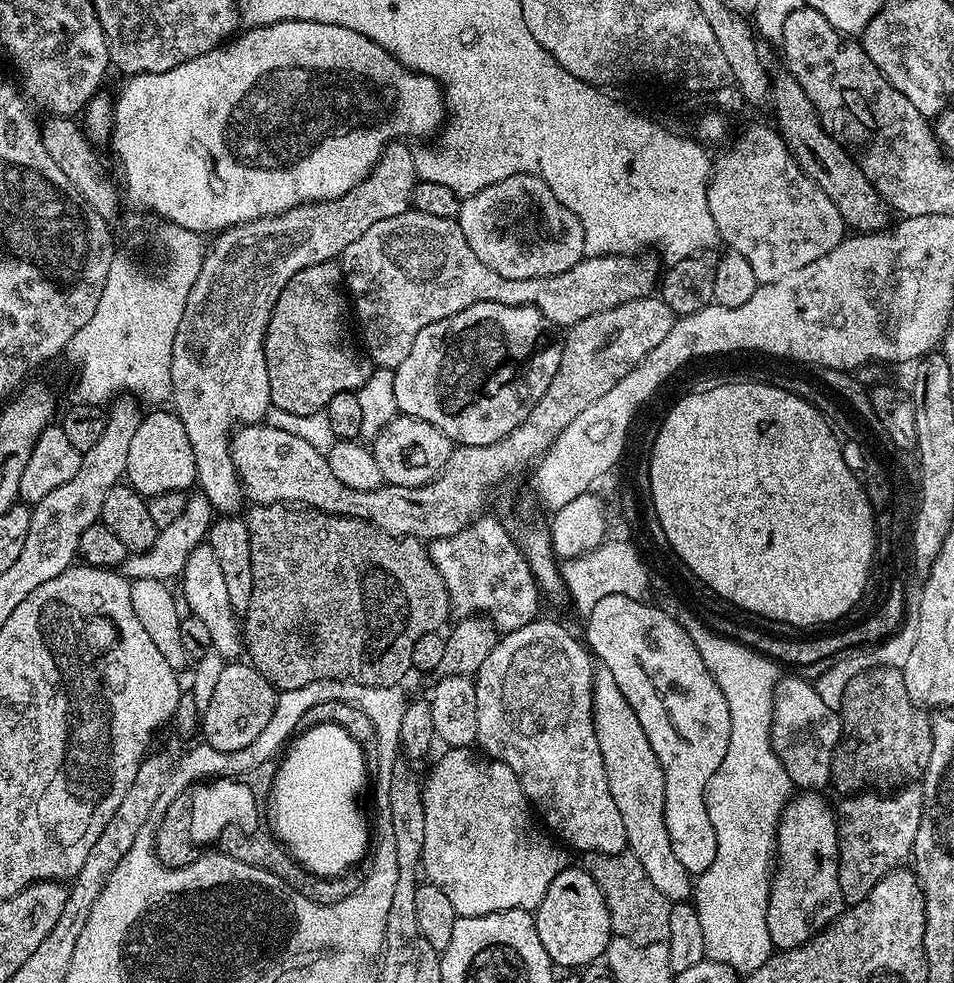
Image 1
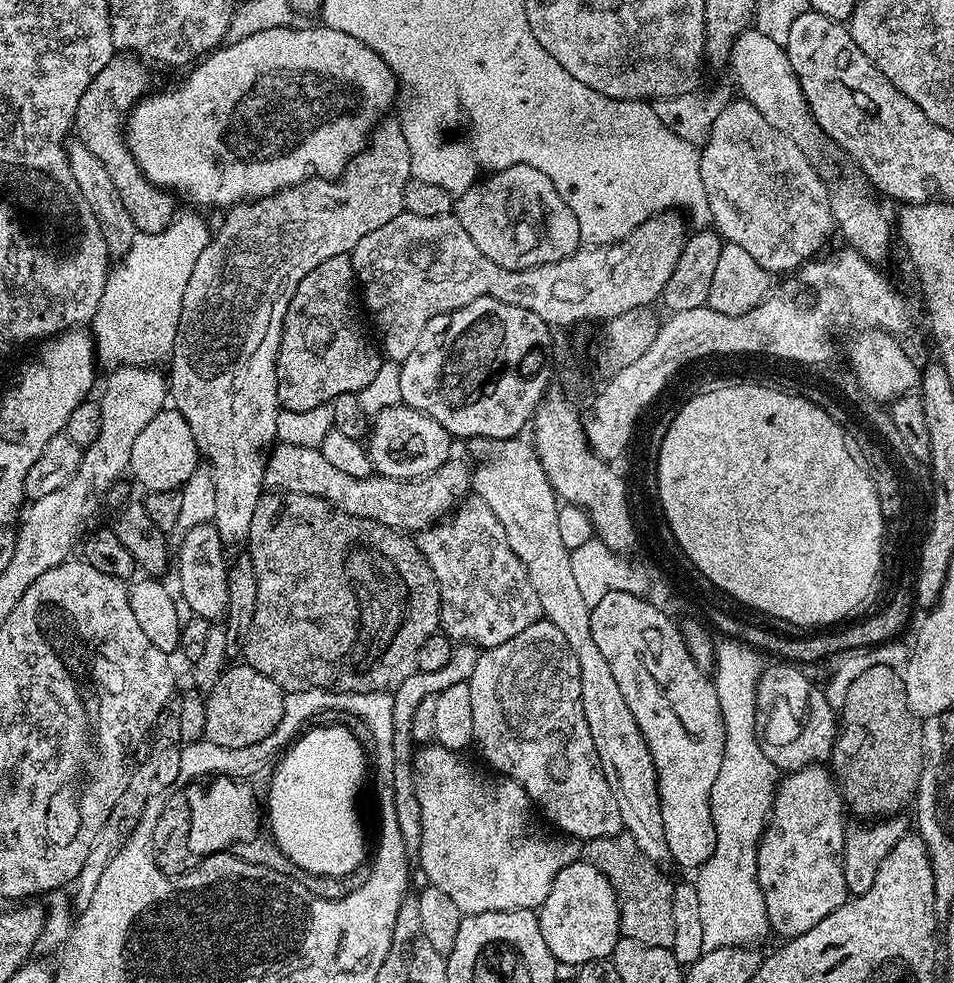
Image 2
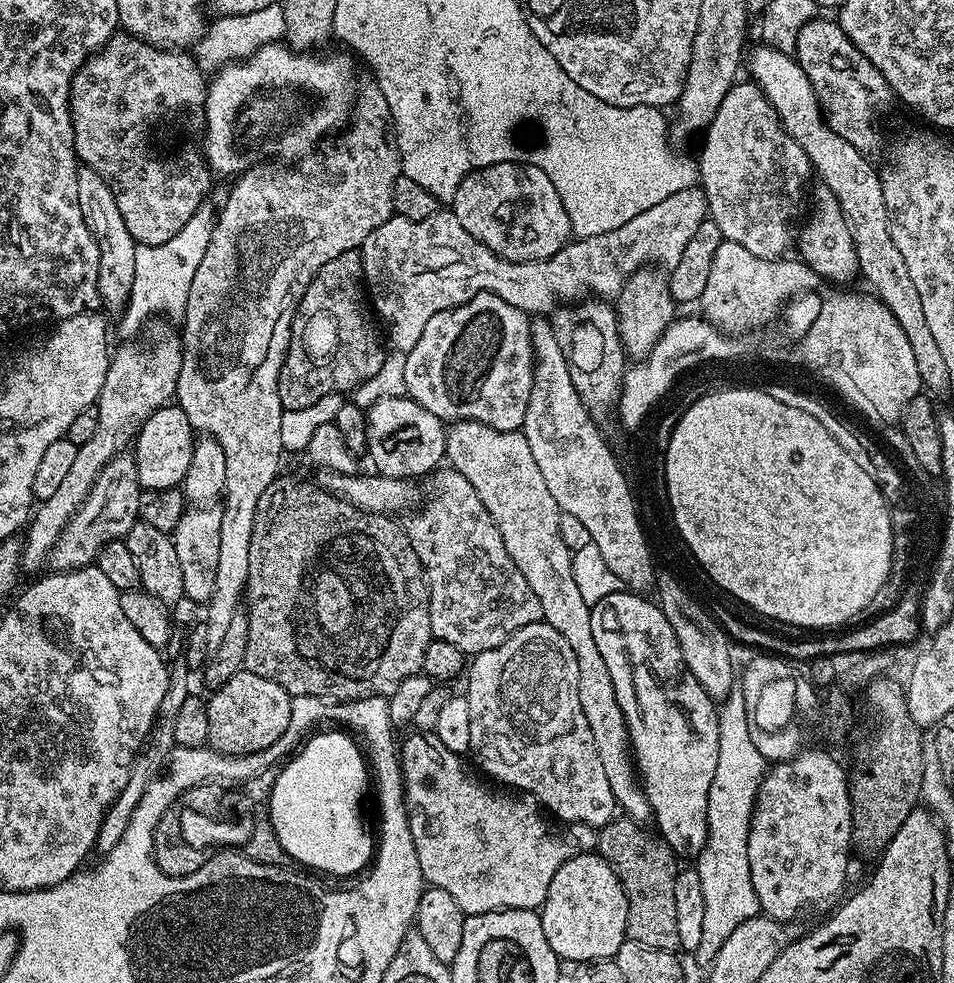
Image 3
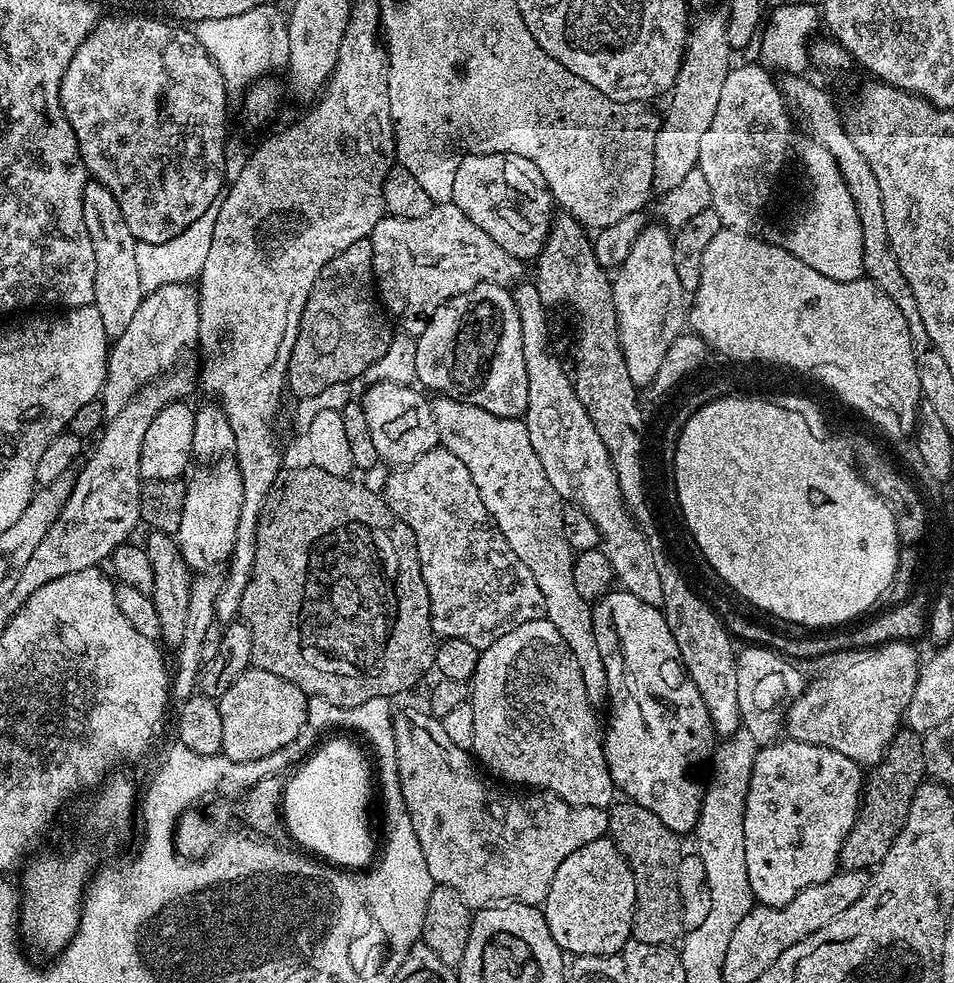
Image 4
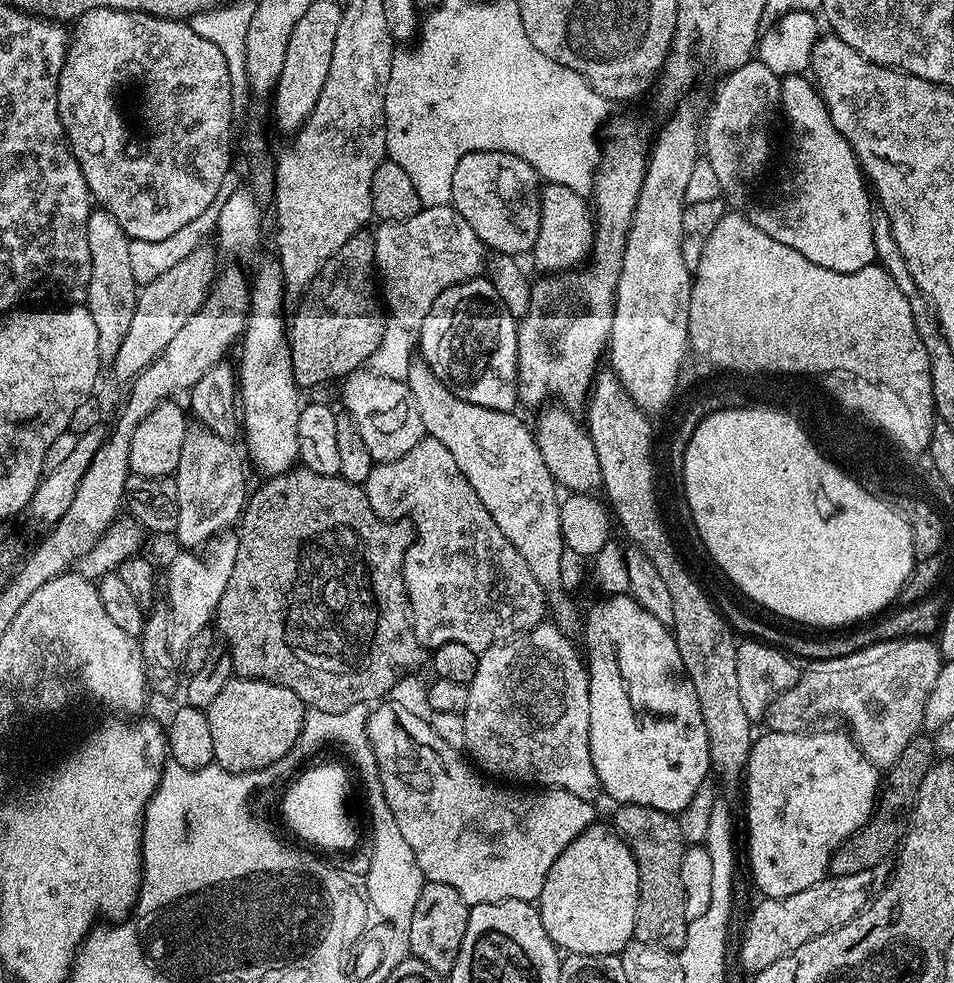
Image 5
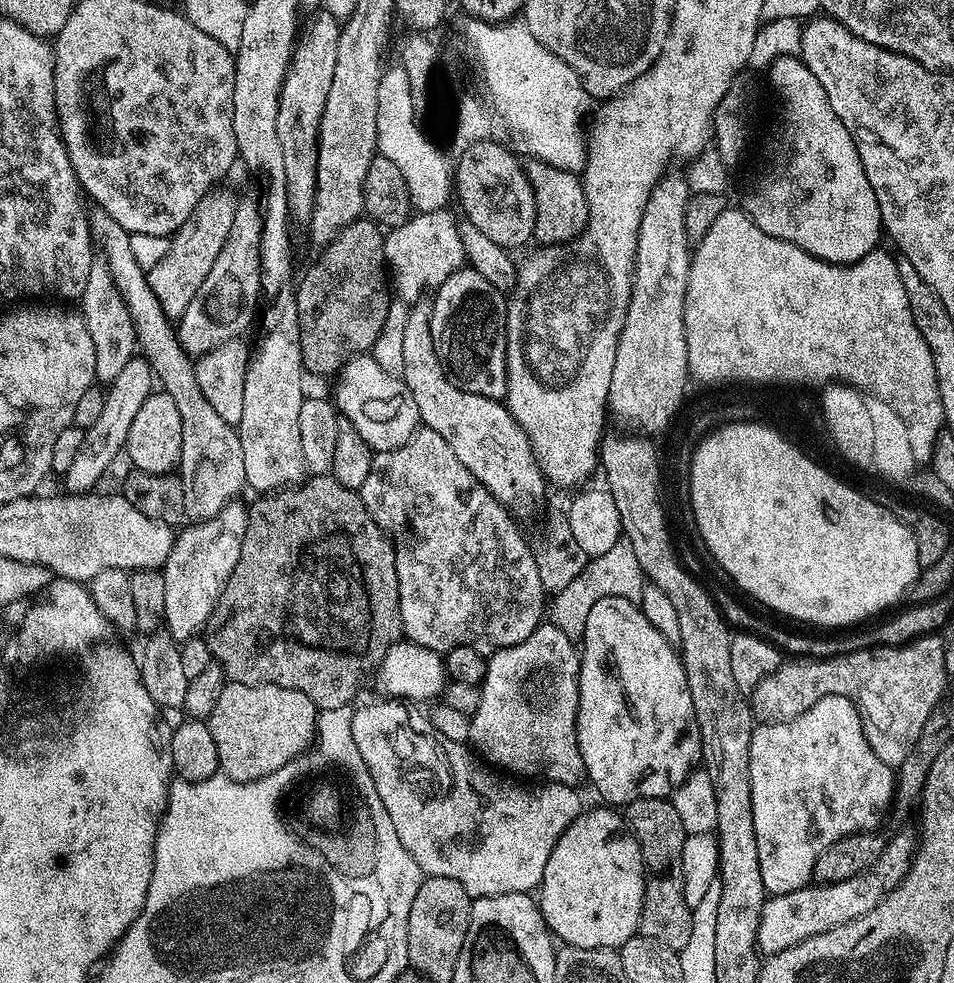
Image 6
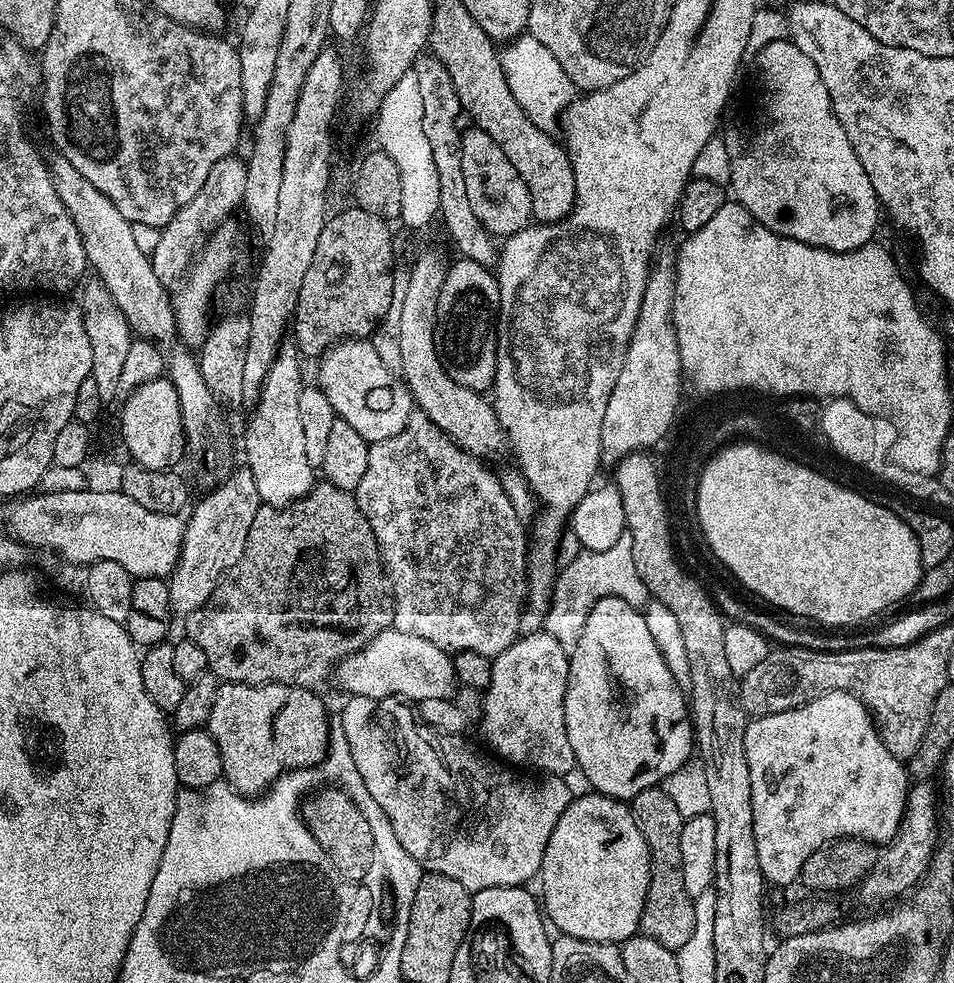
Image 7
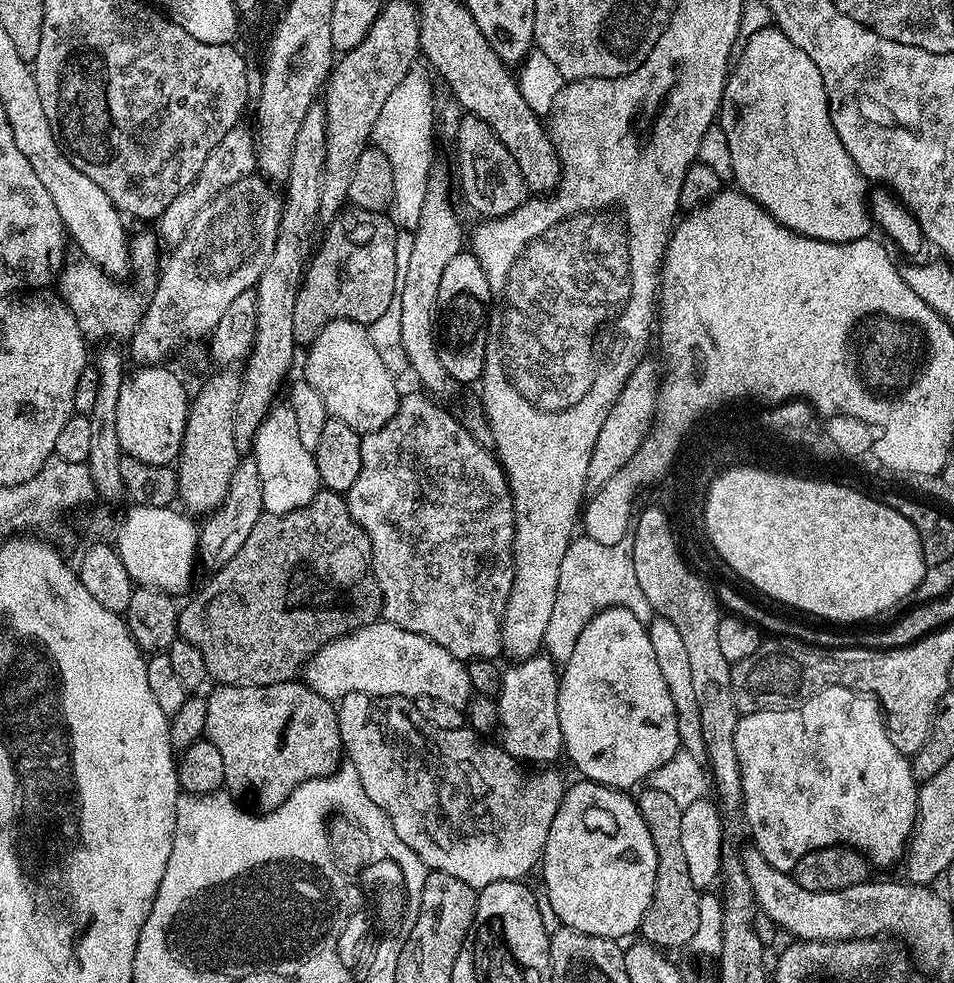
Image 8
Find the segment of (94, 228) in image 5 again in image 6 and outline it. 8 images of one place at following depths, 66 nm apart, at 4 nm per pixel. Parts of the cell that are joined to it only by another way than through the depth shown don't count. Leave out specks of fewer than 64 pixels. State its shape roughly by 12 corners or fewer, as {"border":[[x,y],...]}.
{"border":[[93,259],[78,308],[110,385],[137,355],[132,315],[110,266]]}

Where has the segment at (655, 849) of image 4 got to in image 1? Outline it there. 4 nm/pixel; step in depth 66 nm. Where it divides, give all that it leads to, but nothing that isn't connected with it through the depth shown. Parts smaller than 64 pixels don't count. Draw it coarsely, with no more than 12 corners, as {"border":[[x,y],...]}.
{"border":[[627,850],[585,852],[612,930],[667,941],[672,904]]}

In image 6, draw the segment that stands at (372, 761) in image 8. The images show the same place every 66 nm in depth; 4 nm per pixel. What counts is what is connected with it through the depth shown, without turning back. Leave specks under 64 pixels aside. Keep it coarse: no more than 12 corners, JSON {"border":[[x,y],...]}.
{"border":[[380,698],[354,743],[398,842],[470,897],[539,889],[582,811]]}

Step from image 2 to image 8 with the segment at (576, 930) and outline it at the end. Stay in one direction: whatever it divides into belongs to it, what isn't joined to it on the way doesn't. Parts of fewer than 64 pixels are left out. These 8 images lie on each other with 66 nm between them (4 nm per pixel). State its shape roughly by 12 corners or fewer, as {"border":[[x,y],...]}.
{"border":[[577,779],[550,822],[559,923],[619,941],[658,854],[627,791]]}

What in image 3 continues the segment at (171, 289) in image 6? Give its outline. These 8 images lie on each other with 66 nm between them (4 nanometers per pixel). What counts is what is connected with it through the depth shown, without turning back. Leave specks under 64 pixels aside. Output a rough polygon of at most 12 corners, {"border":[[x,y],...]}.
{"border":[[176,338],[111,353],[94,438],[22,536],[25,569],[47,561],[106,462],[173,403]]}

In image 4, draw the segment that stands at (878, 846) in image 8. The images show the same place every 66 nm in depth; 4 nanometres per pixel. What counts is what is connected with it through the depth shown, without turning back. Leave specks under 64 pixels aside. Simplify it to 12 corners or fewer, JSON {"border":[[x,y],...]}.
{"border":[[781,738],[757,751],[746,878],[781,908],[836,875],[861,765]]}

